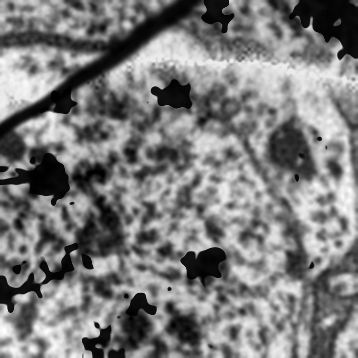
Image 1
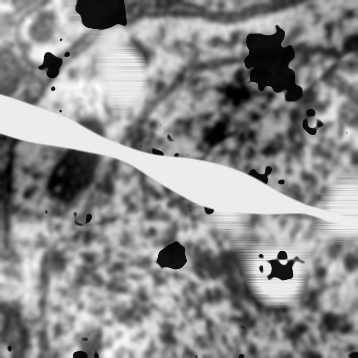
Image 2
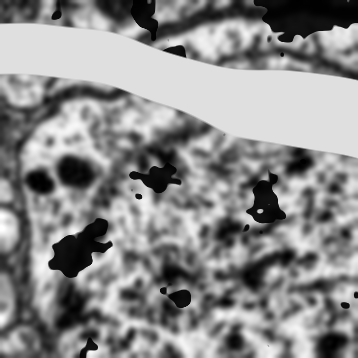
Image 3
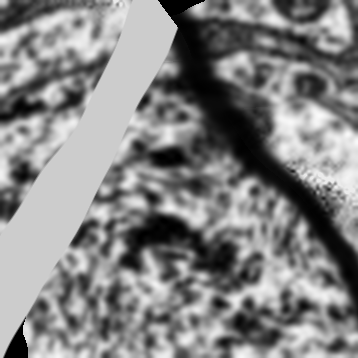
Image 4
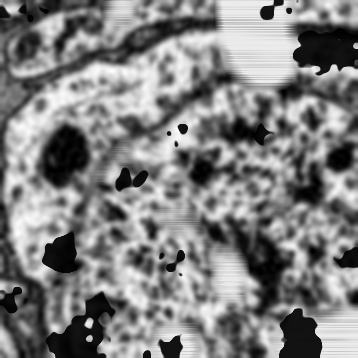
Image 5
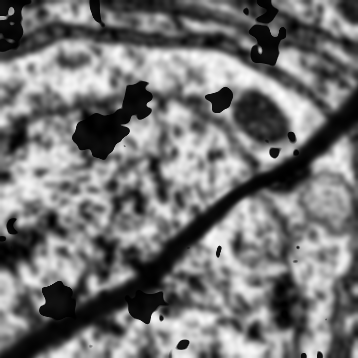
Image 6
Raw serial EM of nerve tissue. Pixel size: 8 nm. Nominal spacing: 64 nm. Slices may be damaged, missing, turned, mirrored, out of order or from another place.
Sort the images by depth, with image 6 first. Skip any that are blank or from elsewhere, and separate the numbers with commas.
6, 4, 2, 5, 1, 3

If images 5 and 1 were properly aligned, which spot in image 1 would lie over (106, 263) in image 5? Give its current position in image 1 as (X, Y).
(266, 260)

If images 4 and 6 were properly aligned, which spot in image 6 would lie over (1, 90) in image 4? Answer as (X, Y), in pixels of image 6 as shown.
(0, 123)

